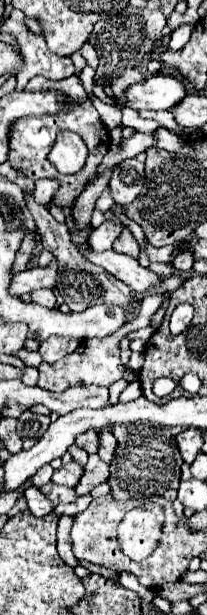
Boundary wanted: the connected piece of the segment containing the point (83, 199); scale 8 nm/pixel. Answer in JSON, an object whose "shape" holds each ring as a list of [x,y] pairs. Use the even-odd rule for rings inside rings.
{"shape":[[[111,170],[105,172],[99,180],[95,180],[91,186],[87,186],[79,196],[77,200],[73,202],[73,208],[71,208],[71,216],[73,216],[73,222],[77,224],[77,228],[85,228],[89,226],[91,222],[91,212],[95,208],[95,202],[99,198],[99,194],[105,190],[105,186],[109,184],[109,178],[111,178]]]}

